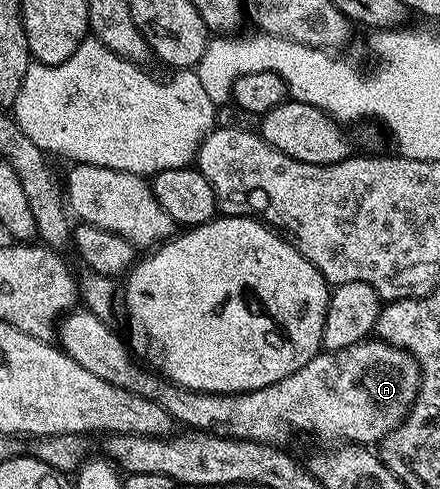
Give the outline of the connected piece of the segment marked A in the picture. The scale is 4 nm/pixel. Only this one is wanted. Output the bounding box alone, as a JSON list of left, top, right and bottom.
[55,309,421,445]

